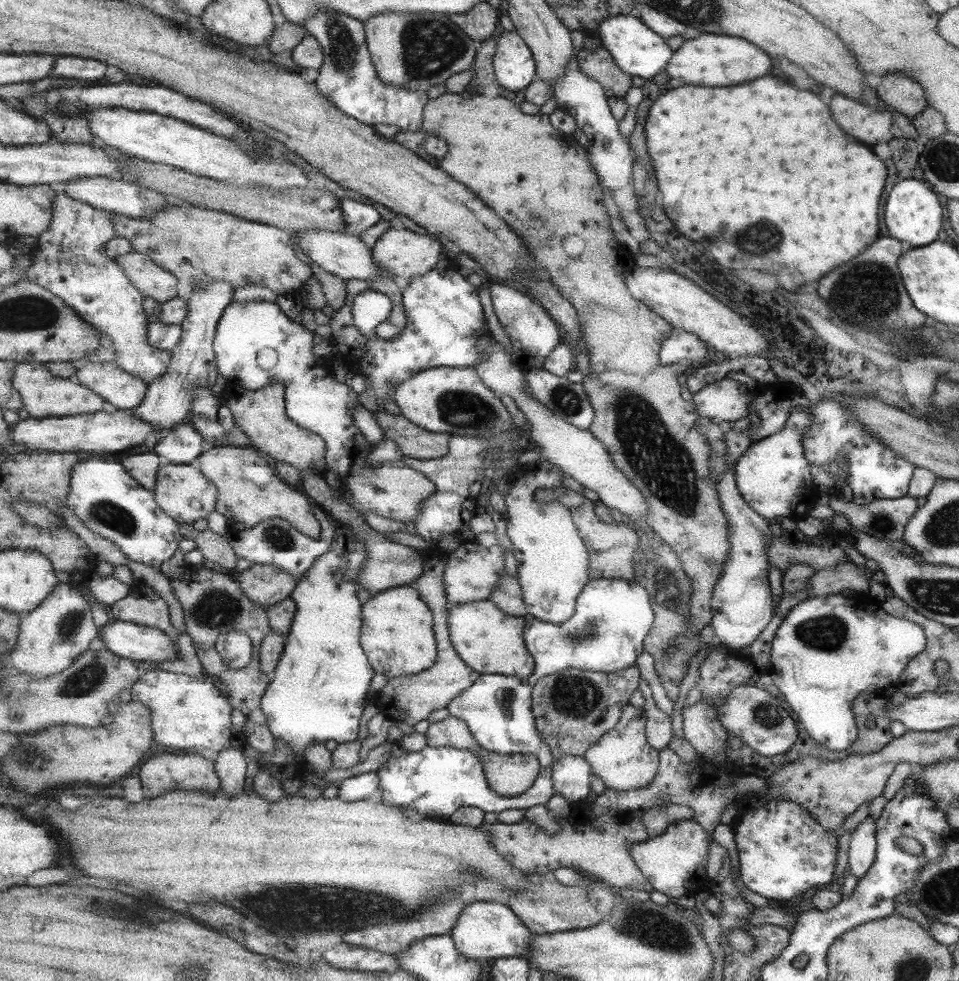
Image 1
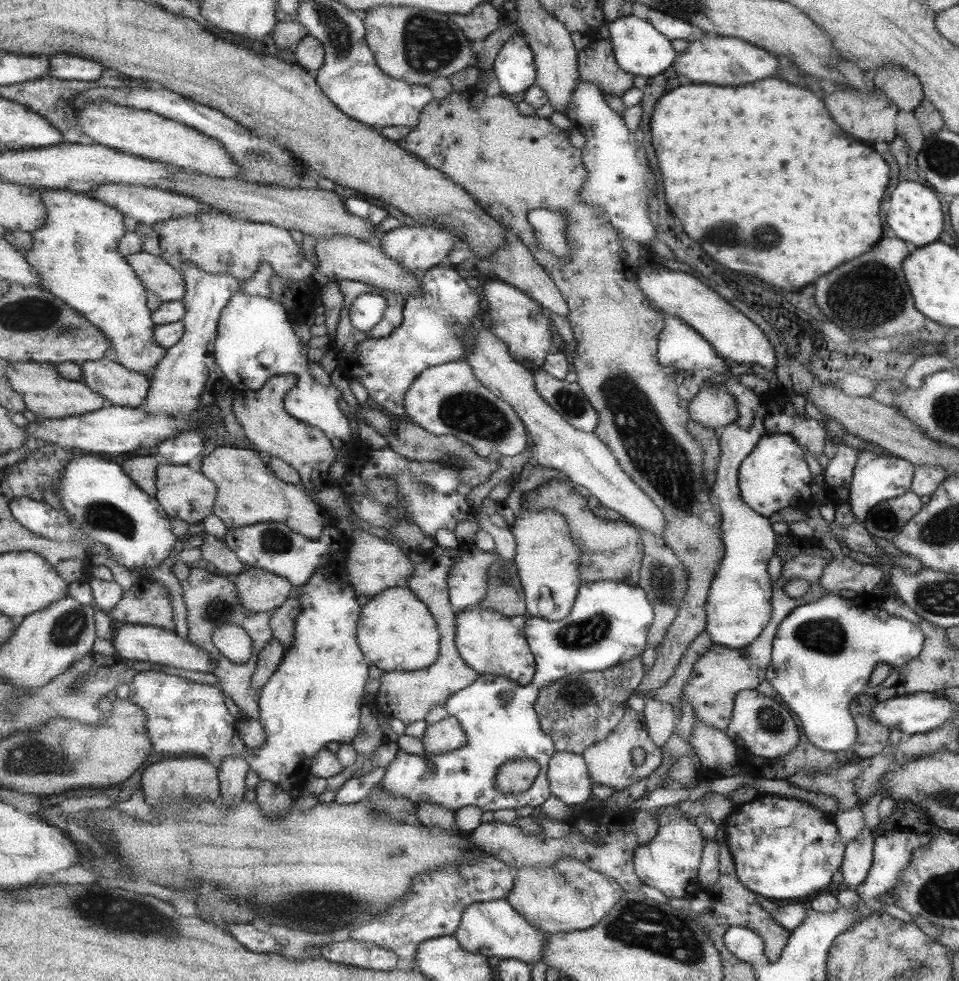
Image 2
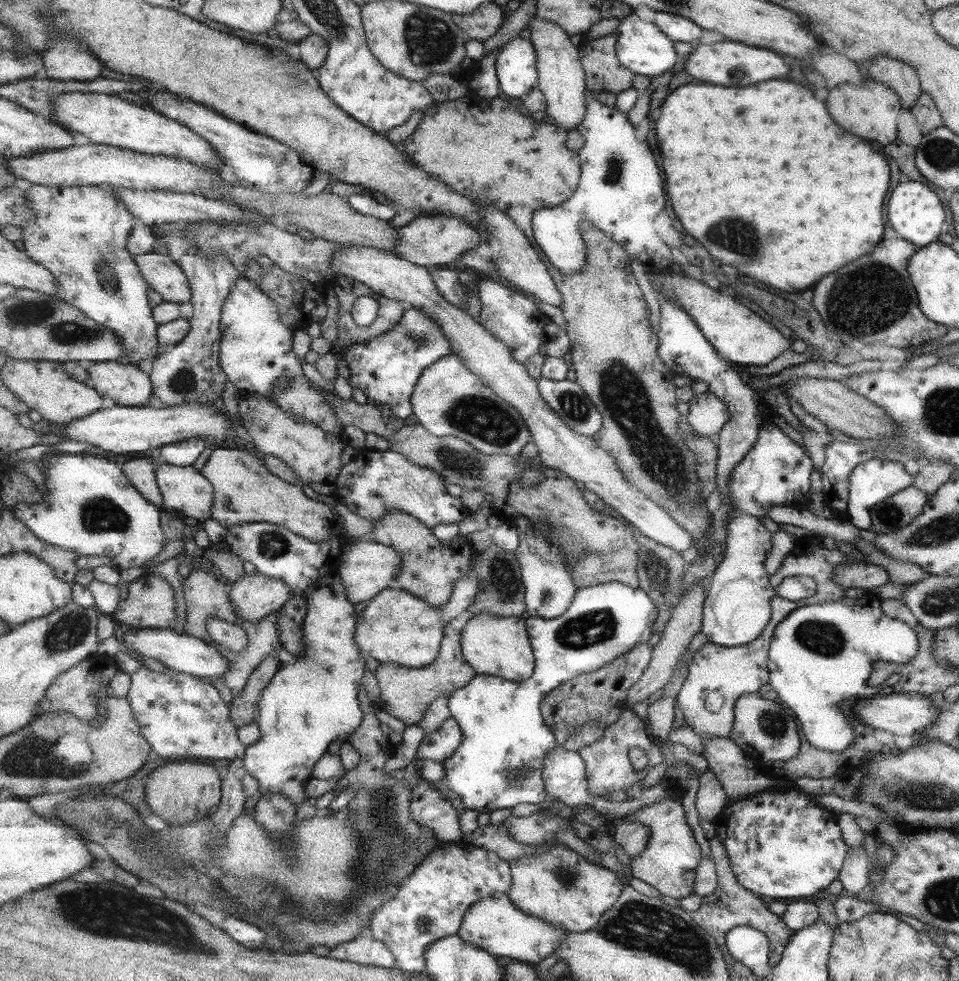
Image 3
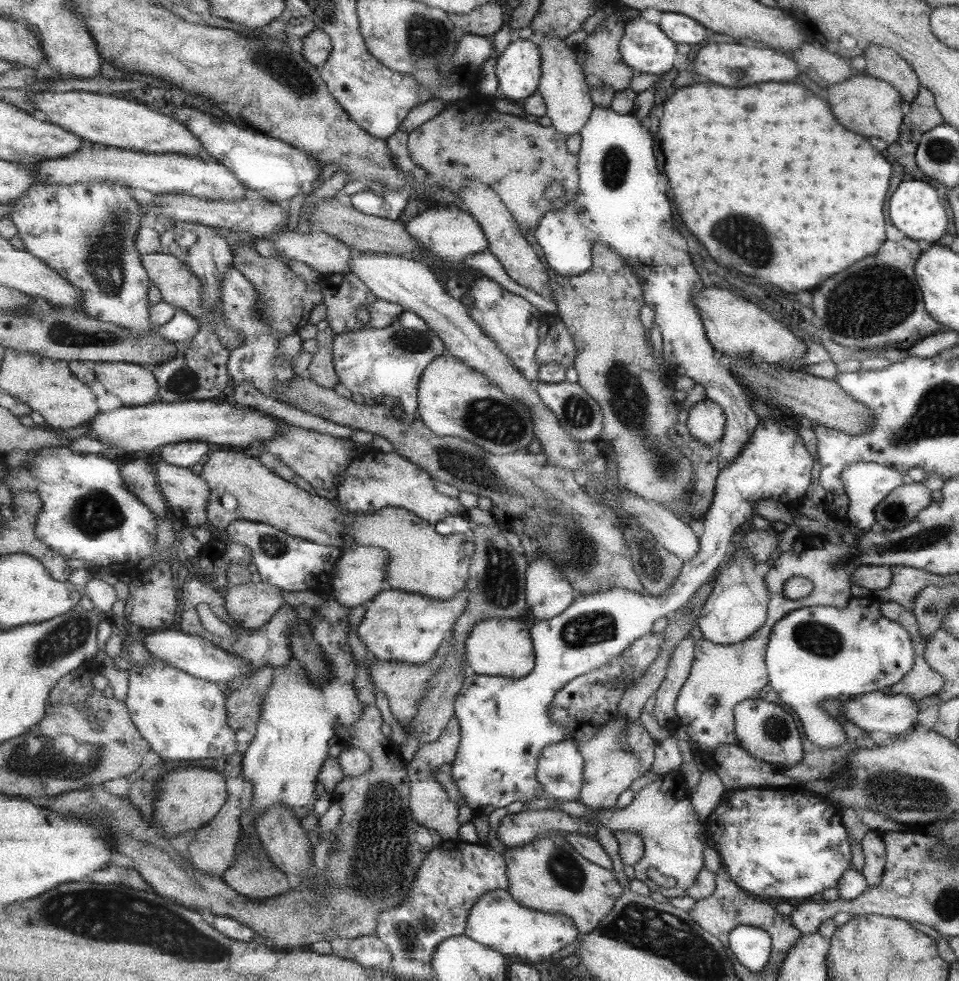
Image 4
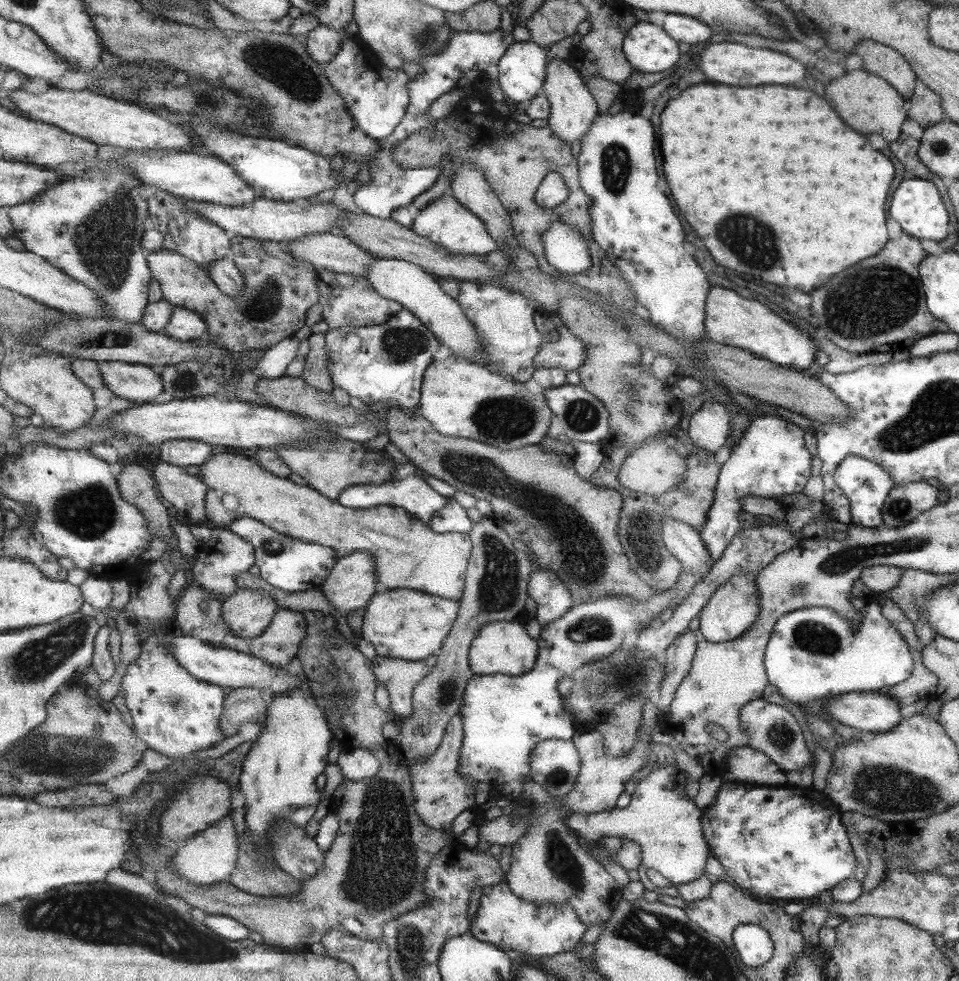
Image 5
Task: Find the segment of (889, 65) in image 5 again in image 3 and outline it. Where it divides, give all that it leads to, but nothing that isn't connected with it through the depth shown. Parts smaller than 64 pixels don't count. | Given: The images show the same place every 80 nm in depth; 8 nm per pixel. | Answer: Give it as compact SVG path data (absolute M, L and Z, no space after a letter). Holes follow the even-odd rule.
M878 56L868 63L868 78L886 85L897 97L903 109L911 109L919 100L919 82L914 68L888 56Z

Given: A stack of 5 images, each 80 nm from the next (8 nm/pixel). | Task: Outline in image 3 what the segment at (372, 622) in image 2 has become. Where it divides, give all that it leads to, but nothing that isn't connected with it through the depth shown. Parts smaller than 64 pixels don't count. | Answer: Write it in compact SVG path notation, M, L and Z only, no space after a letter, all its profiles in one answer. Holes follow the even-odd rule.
M473 571L455 584L452 598L445 607L433 607L413 593L389 588L358 615L355 640L362 652L379 664L393 663L409 669L429 667L438 659L447 626L459 622L461 615L477 601L479 592L479 578Z

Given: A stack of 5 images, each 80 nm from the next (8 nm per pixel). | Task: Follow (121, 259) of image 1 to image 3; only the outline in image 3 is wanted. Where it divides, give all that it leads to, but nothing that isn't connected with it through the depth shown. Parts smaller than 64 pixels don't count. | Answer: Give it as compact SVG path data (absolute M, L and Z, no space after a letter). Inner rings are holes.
M151 252L136 255L134 259L152 290L157 291L167 302L181 303L184 307L188 308L193 296L191 283L187 278L186 272L171 258L171 256L163 252Z

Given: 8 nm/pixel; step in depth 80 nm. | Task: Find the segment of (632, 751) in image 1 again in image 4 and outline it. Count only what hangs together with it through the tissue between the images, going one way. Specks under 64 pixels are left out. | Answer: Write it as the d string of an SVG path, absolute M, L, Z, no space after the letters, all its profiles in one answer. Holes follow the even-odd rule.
M613 718L591 739L578 745L586 763L584 764L584 785L577 800L592 810L600 811L613 807L613 796L619 796L631 786L631 782L643 776L653 764L653 748L657 742L649 737L643 725L638 721L627 723L623 719ZM624 742L633 750L633 755L623 751Z

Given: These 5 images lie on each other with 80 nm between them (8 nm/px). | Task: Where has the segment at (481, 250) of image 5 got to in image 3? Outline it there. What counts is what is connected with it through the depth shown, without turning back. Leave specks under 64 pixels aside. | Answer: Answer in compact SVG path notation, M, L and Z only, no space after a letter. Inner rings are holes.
M416 216L408 225L398 230L395 253L403 260L407 259L417 266L433 267L437 264L450 263L458 265L460 256L475 248L483 240L481 234L475 231L469 223L453 217Z

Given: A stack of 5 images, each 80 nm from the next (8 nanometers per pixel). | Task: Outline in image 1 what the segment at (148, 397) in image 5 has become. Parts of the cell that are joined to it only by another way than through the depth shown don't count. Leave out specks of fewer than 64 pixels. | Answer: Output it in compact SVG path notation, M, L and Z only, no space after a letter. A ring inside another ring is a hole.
M115 363L80 364L74 379L120 410L141 406L148 391L148 385L143 380L125 372Z

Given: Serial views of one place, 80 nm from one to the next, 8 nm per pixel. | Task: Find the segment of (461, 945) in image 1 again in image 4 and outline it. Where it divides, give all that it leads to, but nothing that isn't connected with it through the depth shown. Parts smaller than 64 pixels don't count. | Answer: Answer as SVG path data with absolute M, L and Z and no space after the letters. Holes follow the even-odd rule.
M503 888L484 894L471 909L464 935L486 944L505 955L515 955L530 962L549 961L555 952L576 942L581 935L578 925L570 916L539 912L519 904Z

